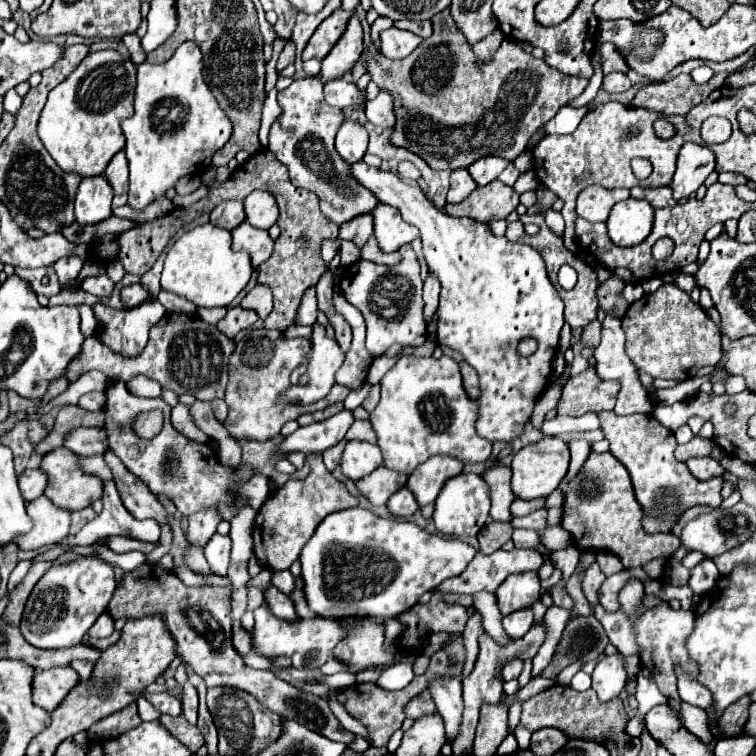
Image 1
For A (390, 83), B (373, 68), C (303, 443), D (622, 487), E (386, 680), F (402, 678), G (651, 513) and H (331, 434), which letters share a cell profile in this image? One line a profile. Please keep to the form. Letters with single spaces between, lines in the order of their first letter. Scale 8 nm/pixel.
A B
C H
D
E F
G

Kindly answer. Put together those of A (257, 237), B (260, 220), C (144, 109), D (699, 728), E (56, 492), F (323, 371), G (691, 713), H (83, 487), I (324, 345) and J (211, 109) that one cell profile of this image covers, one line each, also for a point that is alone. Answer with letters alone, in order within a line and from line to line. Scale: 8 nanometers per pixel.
A
B
C J
D G
E H
F I

